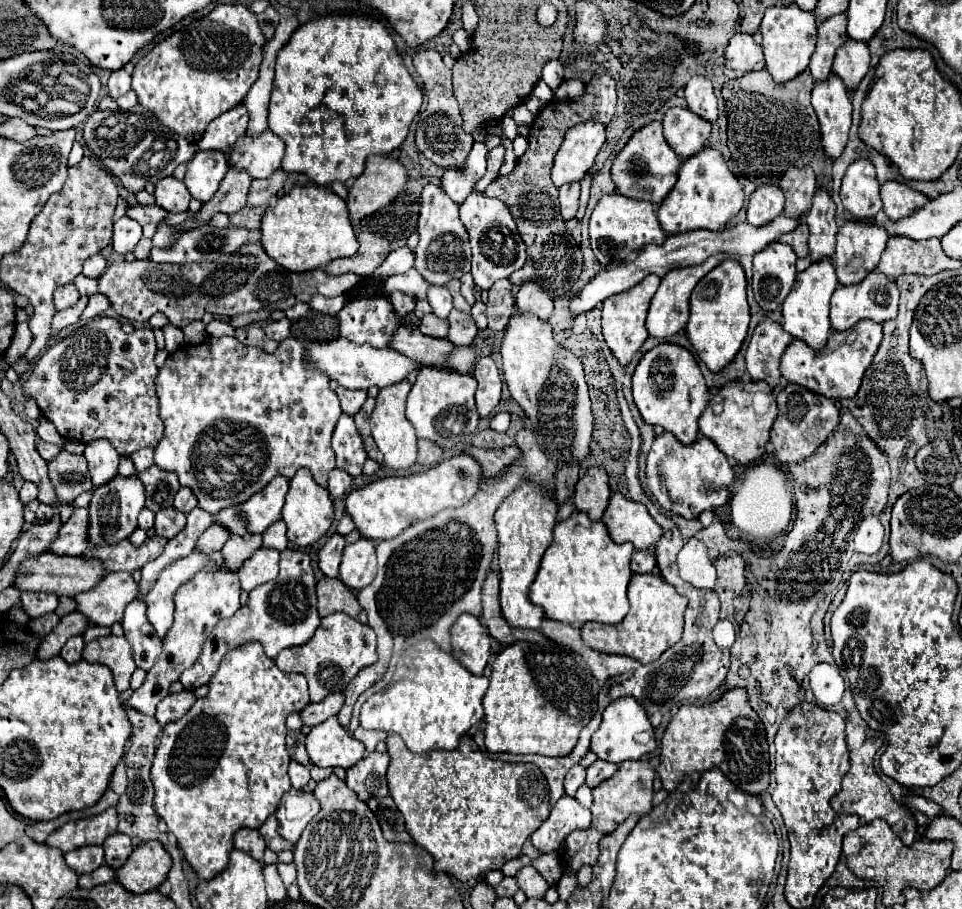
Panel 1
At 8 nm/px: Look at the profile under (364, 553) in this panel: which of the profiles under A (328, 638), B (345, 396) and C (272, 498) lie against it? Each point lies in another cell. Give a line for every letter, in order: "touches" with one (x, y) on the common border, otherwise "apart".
A: apart
B: apart
C: apart

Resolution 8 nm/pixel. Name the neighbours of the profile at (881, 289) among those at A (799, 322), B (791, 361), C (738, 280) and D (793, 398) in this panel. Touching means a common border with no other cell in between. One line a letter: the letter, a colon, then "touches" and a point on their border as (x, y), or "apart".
A: touches (830, 307)
B: touches (856, 323)
C: apart
D: apart

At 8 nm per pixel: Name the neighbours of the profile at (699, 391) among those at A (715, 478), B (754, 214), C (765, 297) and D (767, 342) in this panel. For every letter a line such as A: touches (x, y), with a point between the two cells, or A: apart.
A: touches (678, 439)
B: apart
C: apart
D: apart

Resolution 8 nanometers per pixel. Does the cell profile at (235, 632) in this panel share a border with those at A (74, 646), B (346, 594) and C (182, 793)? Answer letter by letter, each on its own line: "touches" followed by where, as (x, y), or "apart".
A: apart
B: touches (316, 600)
C: touches (236, 645)

